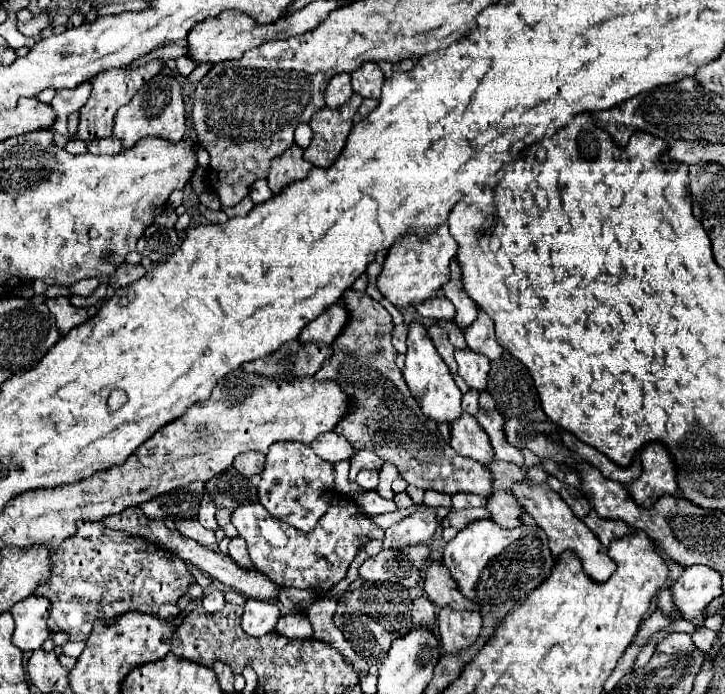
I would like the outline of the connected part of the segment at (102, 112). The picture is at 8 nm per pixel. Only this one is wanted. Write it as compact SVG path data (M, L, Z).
M149 61L141 67L133 67L133 69L107 69L103 73L97 73L97 77L93 77L93 89L91 89L91 97L89 101L81 107L81 121L79 121L79 139L93 139L93 137L109 137L113 133L113 117L115 111L121 105L127 105L131 101L131 97L137 93L137 89L141 89L151 77L155 77L161 69L165 67L163 61Z

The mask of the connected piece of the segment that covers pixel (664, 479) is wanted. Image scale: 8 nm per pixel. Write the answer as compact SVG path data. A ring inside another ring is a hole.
M649 443L641 451L641 475L627 485L631 499L641 507L651 507L663 495L677 495L675 465L661 443Z

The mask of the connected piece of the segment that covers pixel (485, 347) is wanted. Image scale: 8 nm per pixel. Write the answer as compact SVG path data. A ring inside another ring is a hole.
M479 311L477 321L469 325L469 331L465 331L465 341L469 349L473 349L479 355L485 355L489 361L495 361L503 355L501 345L495 341L495 331L493 331L493 321L485 311Z

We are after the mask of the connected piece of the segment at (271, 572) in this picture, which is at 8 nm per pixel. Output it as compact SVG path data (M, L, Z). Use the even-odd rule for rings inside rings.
M337 497L337 501L331 503L329 513L321 517L313 533L297 533L297 529L293 529L291 525L269 517L267 509L261 503L237 507L237 511L233 511L231 521L237 533L245 539L249 557L259 573L267 575L279 587L315 587L317 597L325 597L329 589L333 589L345 577L347 567L359 553L361 545L371 539L383 537L383 529L375 525L369 517L361 515L357 505L347 497Z

